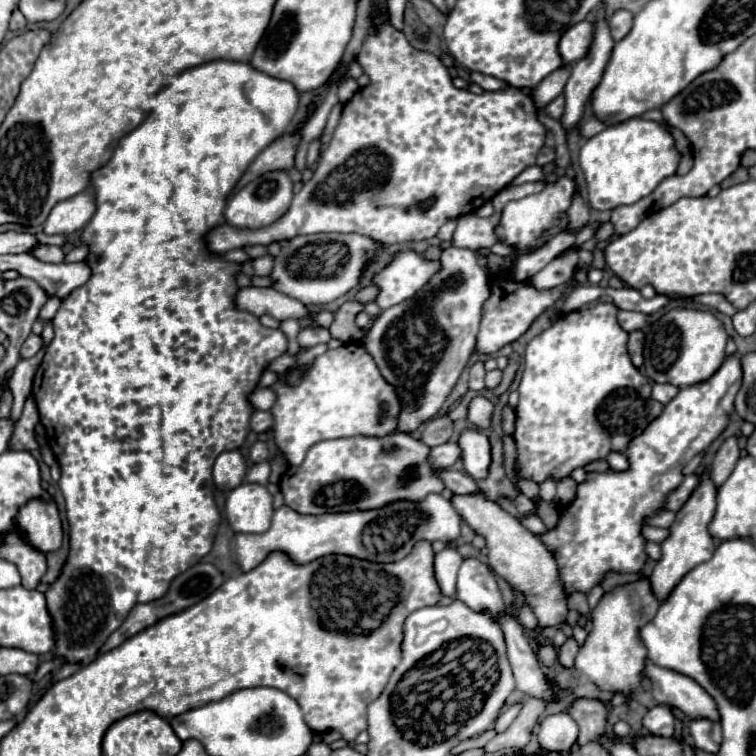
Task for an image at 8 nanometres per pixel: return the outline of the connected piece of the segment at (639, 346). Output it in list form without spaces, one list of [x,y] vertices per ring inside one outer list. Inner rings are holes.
[[[635,330],[629,334],[629,340],[627,340],[627,350],[629,350],[629,356],[631,356],[631,362],[639,368],[643,364],[643,332],[641,330]]]

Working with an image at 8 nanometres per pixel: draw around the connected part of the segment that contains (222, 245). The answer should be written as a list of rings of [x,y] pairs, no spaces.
[[[389,22],[379,26],[379,28],[369,28],[367,38],[363,42],[361,52],[357,54],[357,62],[361,64],[363,72],[371,78],[371,84],[367,88],[359,88],[355,92],[355,96],[345,104],[341,120],[335,128],[335,134],[331,138],[331,144],[327,146],[327,150],[323,152],[323,156],[317,162],[317,168],[313,172],[313,178],[301,188],[299,196],[295,194],[287,214],[283,218],[279,218],[275,224],[261,228],[261,230],[237,230],[229,224],[219,224],[215,228],[211,228],[205,236],[207,248],[211,252],[227,252],[227,250],[235,250],[235,248],[243,248],[245,244],[263,244],[267,246],[273,240],[291,240],[299,234],[315,234],[315,232],[357,232],[363,234],[367,238],[373,238],[377,242],[383,244],[399,244],[399,242],[411,242],[411,240],[425,240],[425,238],[433,238],[439,228],[449,220],[449,218],[459,218],[465,214],[475,212],[477,208],[481,208],[487,200],[491,200],[497,192],[501,192],[505,186],[509,186],[525,168],[535,166],[537,154],[543,146],[545,140],[545,126],[537,120],[537,112],[535,112],[535,104],[533,100],[519,88],[503,88],[497,92],[483,92],[483,94],[473,94],[469,90],[459,90],[453,86],[451,76],[447,72],[447,68],[441,64],[441,60],[435,54],[429,52],[421,52],[415,50],[407,38],[403,36],[403,32],[395,30]]]

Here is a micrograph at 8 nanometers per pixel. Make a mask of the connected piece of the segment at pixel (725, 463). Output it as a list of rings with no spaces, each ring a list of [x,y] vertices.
[[[737,436],[727,438],[727,440],[721,444],[721,448],[717,450],[715,460],[713,460],[713,464],[711,464],[711,478],[713,478],[713,482],[715,482],[717,486],[721,486],[721,484],[727,480],[727,476],[733,472],[735,462],[739,460],[739,456],[741,456],[741,450],[739,450]]]

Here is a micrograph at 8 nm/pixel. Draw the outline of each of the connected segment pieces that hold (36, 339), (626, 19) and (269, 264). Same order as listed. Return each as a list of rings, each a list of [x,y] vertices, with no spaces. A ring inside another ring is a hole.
[[[31,334],[31,336],[29,336],[25,342],[23,342],[23,346],[21,346],[21,358],[31,358],[31,356],[35,356],[35,354],[39,352],[41,344],[43,344],[41,336]]]
[[[617,10],[609,18],[609,28],[611,28],[611,36],[615,42],[619,42],[625,34],[629,34],[631,26],[633,26],[633,14],[629,10]]]
[[[267,254],[267,256],[255,258],[253,260],[253,268],[255,268],[255,274],[257,276],[269,276],[271,274],[271,268],[273,268],[273,256]]]

